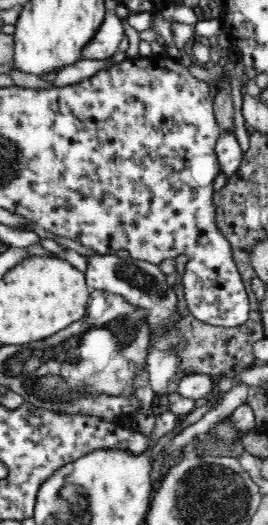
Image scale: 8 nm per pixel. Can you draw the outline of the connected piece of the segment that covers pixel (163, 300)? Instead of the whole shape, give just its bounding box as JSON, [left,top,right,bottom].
[84,254,179,331]

